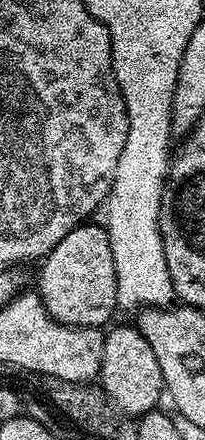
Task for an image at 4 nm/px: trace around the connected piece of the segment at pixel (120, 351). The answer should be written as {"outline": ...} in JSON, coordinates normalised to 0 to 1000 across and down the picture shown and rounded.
{"outline":[[[678,741],[566,743],[512,759],[478,870],[551,925],[610,945],[678,948],[785,923],[780,905],[810,898],[790,836]]]}

